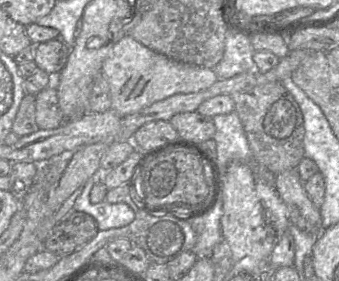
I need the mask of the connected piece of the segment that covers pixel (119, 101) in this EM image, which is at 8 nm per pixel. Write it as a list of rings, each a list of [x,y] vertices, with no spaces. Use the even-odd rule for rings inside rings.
[[[125,35],[112,48],[102,65],[111,91],[111,110],[121,117],[163,100],[174,94],[203,91],[212,86],[218,77],[213,68],[200,67],[170,59]]]

